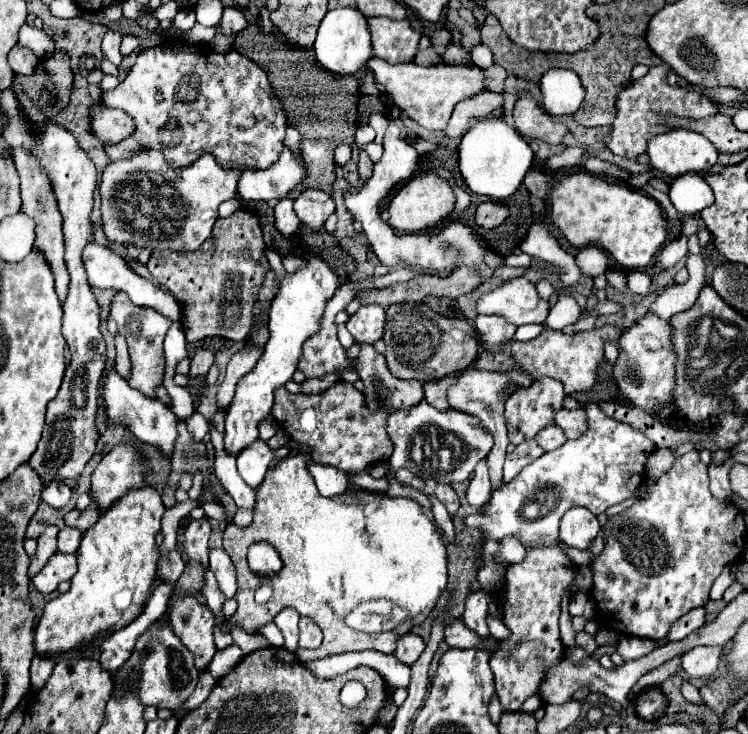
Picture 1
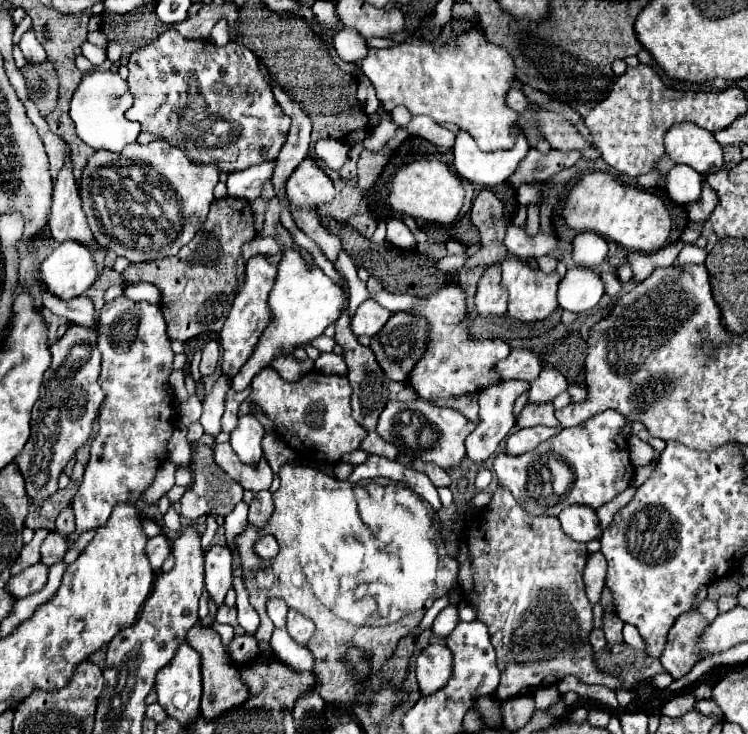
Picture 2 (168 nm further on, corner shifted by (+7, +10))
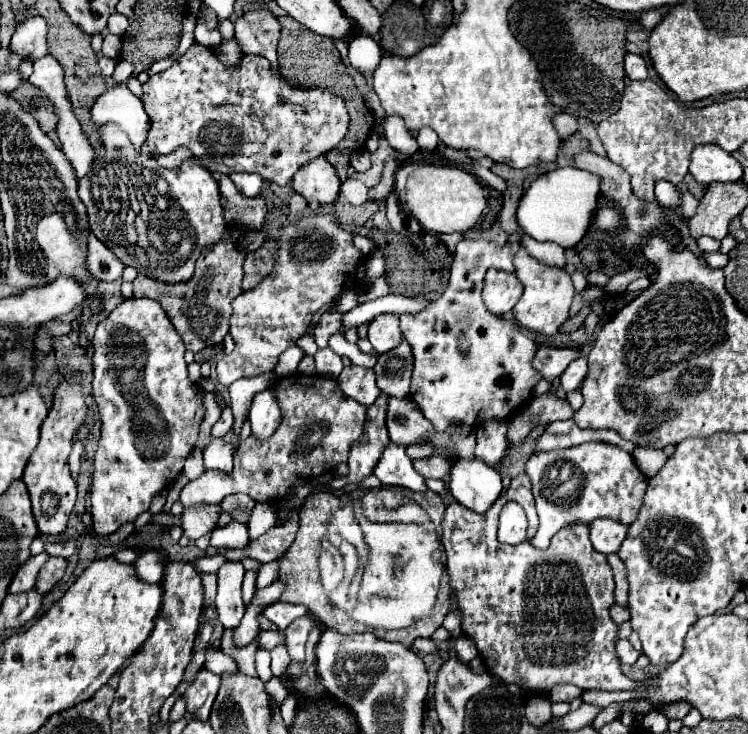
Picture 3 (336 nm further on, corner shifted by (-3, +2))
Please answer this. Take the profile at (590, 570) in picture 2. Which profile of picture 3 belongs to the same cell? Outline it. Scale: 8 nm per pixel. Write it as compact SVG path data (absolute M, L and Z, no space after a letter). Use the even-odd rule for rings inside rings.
M627 604L627 606L612 606L612 608L610 608L610 616L612 616L612 620L614 620L616 624L622 624L622 622L626 622L626 620L630 618L629 605Z

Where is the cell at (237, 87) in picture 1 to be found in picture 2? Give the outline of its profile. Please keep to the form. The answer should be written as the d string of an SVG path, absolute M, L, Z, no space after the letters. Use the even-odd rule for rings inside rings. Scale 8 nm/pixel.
M168 30L168 32L162 32L154 42L138 48L136 52L132 52L130 60L128 60L128 92L134 96L134 104L132 108L126 112L126 118L130 120L138 120L142 124L142 132L152 132L160 138L164 138L166 142L170 142L172 146L178 146L186 152L186 156L194 162L204 162L204 164L216 164L222 172L236 172L236 170L246 170L258 162L264 162L264 160L274 160L280 152L280 148L284 146L286 142L286 134L288 134L288 128L290 128L290 118L282 114L282 108L280 104L276 102L274 94L272 94L272 88L270 88L270 82L262 76L262 70L260 70L260 62L258 58L242 44L238 42L228 42L226 46L216 46L212 40L188 40L188 38L182 38L178 34L174 34L174 30Z

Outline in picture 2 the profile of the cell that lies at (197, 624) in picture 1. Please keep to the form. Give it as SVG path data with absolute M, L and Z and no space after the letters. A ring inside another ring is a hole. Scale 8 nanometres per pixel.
M200 620L186 632L186 642L202 656L202 714L204 718L214 718L222 710L230 710L230 706L238 706L238 702L244 702L246 686L238 682L238 668L228 662L226 652L222 650L220 636L214 628L202 626Z

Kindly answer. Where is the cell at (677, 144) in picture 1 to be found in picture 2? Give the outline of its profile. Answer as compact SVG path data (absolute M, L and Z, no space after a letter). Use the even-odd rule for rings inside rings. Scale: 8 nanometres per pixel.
M676 124L670 130L666 130L664 134L664 148L666 148L666 156L670 160L674 160L676 164L688 164L692 166L696 172L700 174L708 174L714 170L720 170L724 164L722 158L722 146L714 140L714 134L696 126L696 124Z

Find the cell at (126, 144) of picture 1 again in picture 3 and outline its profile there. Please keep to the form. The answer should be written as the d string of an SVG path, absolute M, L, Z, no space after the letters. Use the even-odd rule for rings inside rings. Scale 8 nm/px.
M178 148L178 150L174 150L172 154L156 156L156 162L158 162L160 166L164 166L164 168L176 168L176 166L180 166L184 160L188 160L188 158L192 158L192 152L190 152L188 148Z

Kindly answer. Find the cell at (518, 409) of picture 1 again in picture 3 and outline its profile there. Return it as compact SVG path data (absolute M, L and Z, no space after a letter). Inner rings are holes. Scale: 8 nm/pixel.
M578 358L574 362L570 362L570 366L566 368L566 372L560 376L560 384L566 392L572 392L572 390L578 390L584 376L588 372L588 364L586 364L586 358Z

